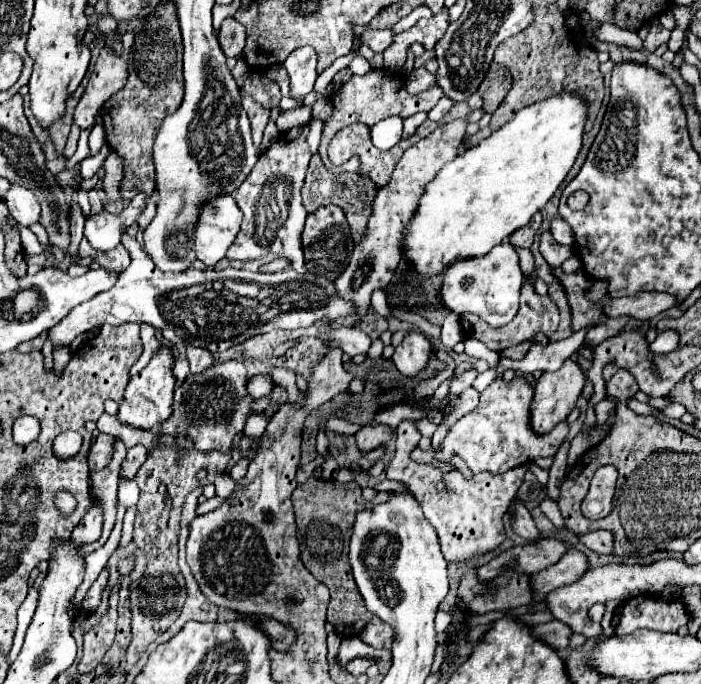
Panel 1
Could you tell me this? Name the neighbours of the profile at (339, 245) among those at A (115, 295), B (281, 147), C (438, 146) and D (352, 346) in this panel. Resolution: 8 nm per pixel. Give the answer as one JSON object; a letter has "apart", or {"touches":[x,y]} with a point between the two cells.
{"A":{"touches":[319,275]},"B":{"touches":[301,243]},"C":{"touches":[347,264]},"D":"apart"}

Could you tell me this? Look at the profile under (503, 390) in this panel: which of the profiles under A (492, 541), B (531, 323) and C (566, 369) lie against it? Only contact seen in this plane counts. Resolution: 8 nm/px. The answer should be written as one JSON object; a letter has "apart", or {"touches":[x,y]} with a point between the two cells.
{"A":{"touches":[500,472]},"B":"apart","C":{"touches":[530,418]}}

